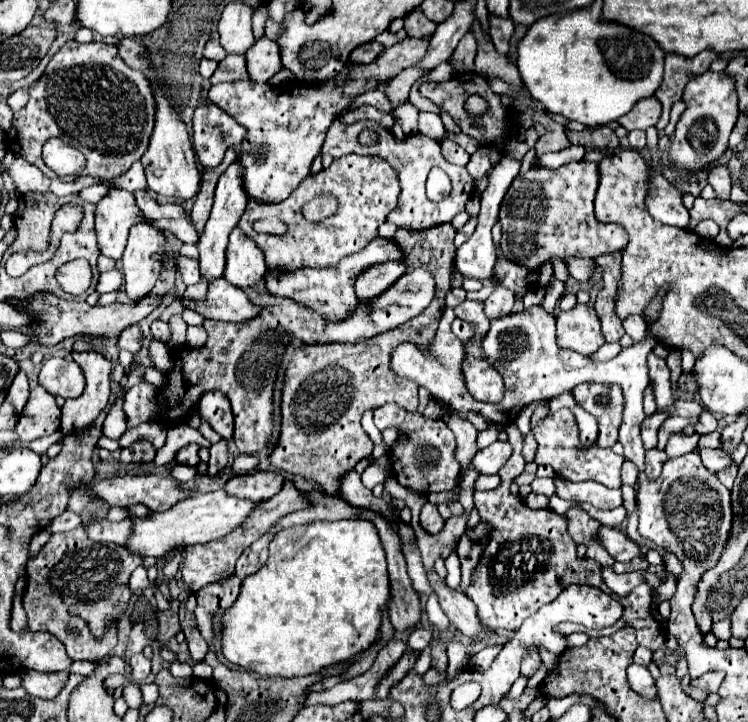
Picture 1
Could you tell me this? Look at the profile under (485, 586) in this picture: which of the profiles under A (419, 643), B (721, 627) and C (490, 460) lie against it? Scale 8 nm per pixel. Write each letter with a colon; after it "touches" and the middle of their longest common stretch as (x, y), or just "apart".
A: apart
B: apart
C: touches (509, 456)

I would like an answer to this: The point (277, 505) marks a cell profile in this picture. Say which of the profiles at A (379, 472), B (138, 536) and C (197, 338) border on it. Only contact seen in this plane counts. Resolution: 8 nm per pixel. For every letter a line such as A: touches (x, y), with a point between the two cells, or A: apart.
A: apart
B: touches (226, 533)
C: apart

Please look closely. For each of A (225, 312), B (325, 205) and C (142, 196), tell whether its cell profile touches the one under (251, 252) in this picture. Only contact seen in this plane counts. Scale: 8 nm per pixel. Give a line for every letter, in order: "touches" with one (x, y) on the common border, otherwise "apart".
A: touches (231, 283)
B: apart
C: apart

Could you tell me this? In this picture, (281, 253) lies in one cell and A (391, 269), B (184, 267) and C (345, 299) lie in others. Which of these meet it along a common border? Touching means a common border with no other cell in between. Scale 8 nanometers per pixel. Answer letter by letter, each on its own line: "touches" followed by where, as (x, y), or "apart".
A: apart
B: apart
C: touches (325, 266)

